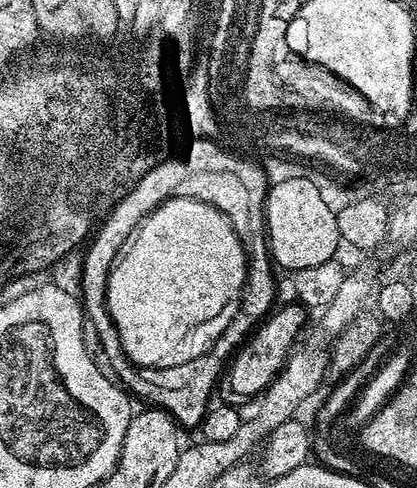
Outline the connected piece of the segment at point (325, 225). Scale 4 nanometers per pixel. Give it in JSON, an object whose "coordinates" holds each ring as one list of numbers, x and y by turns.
{"coordinates":[[288,177,271,186,266,202,266,228,268,243,273,262,281,270,295,271,302,267,318,267,318,263,326,263,337,256,336,248,341,248,340,232,336,222,336,209,328,206,326,198,320,194,320,189,312,181,304,177]]}

